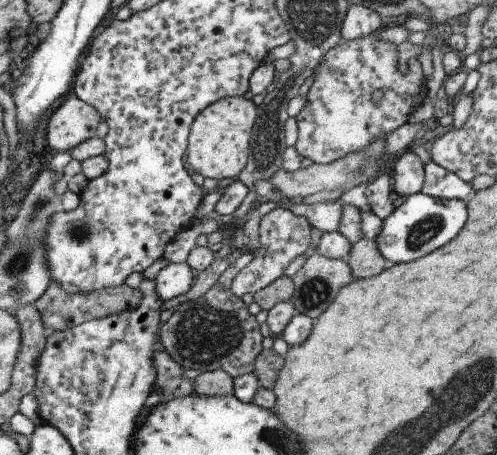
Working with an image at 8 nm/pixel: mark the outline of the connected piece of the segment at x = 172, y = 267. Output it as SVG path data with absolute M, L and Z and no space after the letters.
M187 261L170 263L160 270L156 276L157 290L162 299L173 300L191 290L195 272Z

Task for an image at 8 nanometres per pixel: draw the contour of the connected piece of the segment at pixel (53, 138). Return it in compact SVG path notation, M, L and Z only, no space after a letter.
M75 92L70 94L69 98L52 112L48 121L48 141L51 148L57 152L72 151L76 146L97 136L97 128L102 119L102 115L93 105L81 100Z

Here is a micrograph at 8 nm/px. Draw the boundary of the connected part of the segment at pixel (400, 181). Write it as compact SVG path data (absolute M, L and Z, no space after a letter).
M407 150L399 158L395 158L393 169L393 194L399 196L411 196L419 193L424 179L424 168L419 157Z

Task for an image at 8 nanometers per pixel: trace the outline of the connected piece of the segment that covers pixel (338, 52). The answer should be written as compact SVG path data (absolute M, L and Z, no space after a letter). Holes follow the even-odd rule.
M379 31L375 34L361 37L360 39L341 41L339 44L335 45L333 49L329 49L325 56L323 56L322 60L318 62L317 68L315 68L314 73L312 74L313 81L311 82L311 86L308 88L308 91L304 96L306 103L294 117L297 127L297 136L293 146L297 152L297 155L300 156L301 159L309 158L313 163L324 165L337 160L337 158L341 158L344 154L349 154L366 147L373 137L380 137L381 135L387 136L387 134L389 134L392 130L395 130L395 128L405 123L409 113L413 110L413 108L420 104L426 96L426 79L421 73L419 61L417 61L417 59L408 59L407 62L401 65L397 61L396 45L387 40L379 40L379 38L376 37L378 33ZM373 92L381 92L381 98L377 100L377 104L373 104L373 98L371 98L371 96L373 96Z

